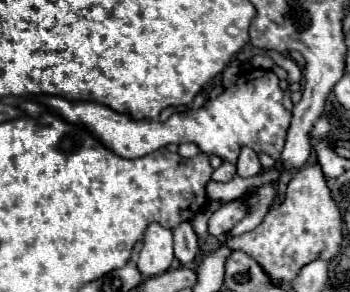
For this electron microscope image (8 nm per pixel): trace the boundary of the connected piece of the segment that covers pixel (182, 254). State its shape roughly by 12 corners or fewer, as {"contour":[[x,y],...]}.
{"contour":[[189,222],[173,230],[175,258],[181,264],[193,262],[199,250]]}

